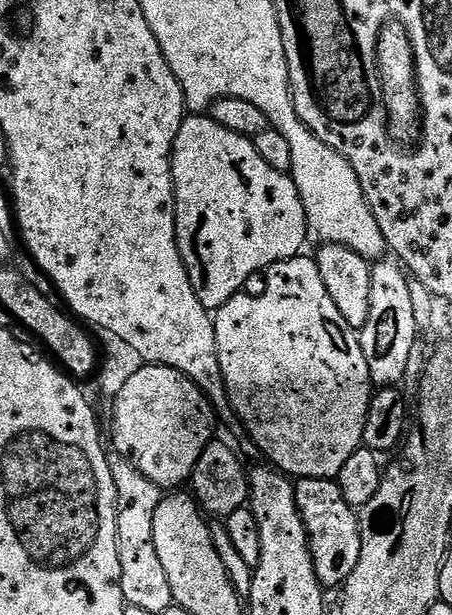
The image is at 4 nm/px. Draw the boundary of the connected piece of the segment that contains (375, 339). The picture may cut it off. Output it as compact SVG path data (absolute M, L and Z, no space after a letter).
M379 260L371 267L369 288L369 320L358 331L365 364L369 364L372 383L379 388L395 388L411 366L411 353L415 350L415 337L421 323L413 312L413 296L409 292L412 279L398 261Z

